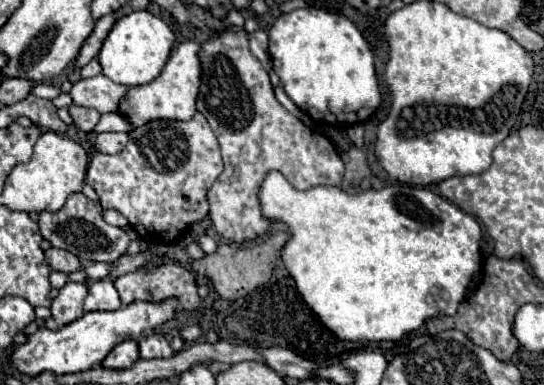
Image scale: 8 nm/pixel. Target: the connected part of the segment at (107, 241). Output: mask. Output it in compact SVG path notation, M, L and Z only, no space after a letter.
M81 192L71 194L67 198L65 206L59 212L41 212L39 228L41 228L43 238L49 240L51 246L69 250L85 262L111 262L111 260L117 260L121 254L125 254L127 244L129 244L129 236L121 228L109 226L103 220L101 206L93 204Z

